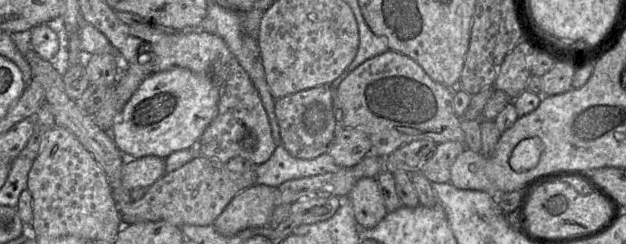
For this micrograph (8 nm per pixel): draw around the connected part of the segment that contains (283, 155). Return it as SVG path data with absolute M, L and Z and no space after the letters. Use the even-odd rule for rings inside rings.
M283 145L276 146L270 159L255 166L256 184L278 188L286 181L337 172L340 167L329 153L312 159L293 157Z

